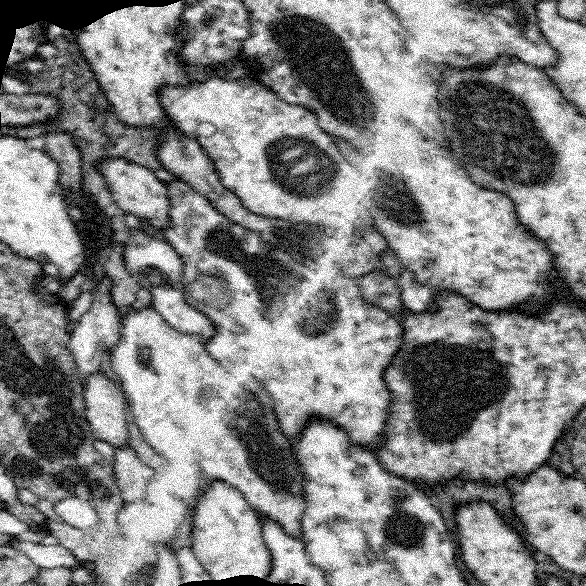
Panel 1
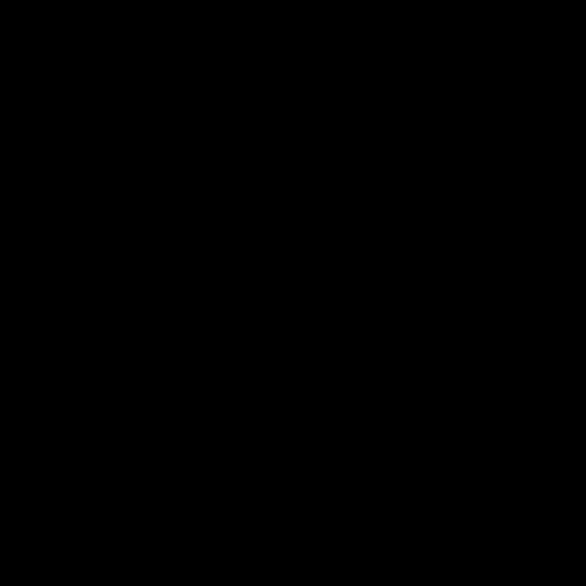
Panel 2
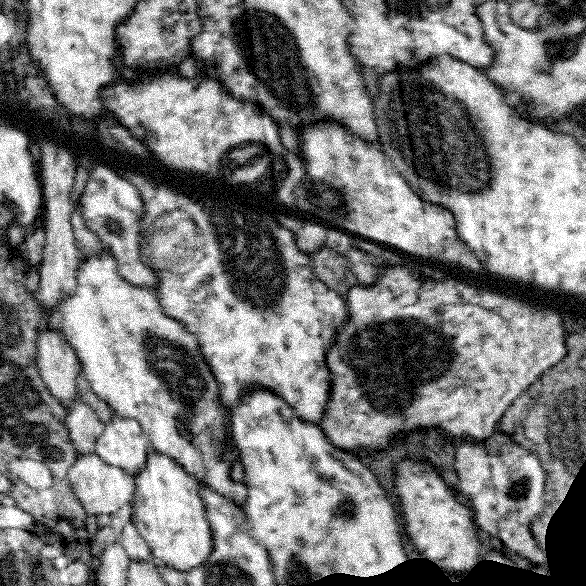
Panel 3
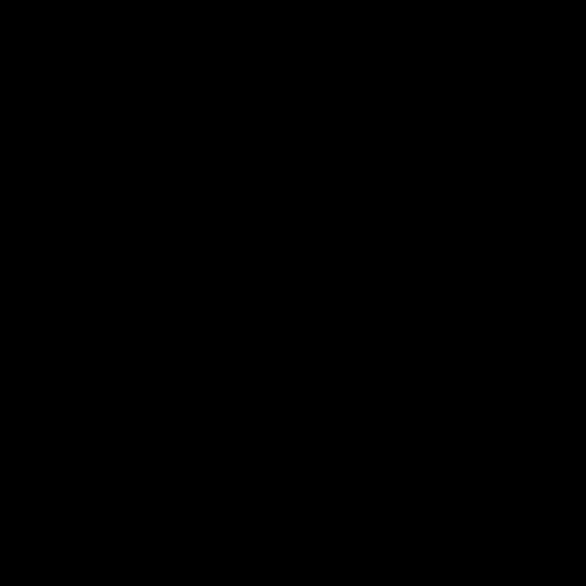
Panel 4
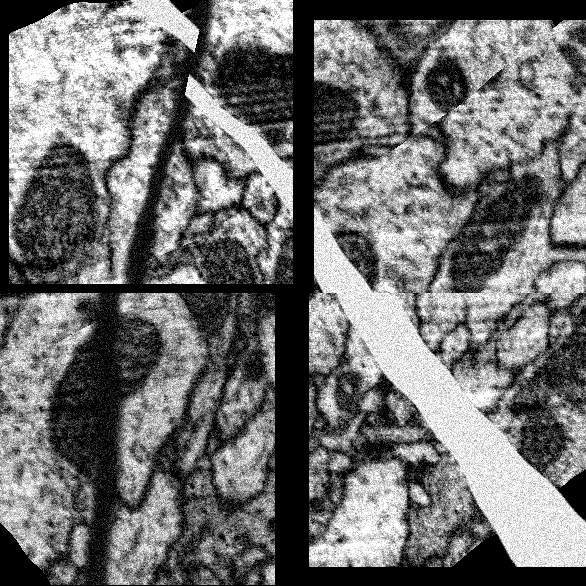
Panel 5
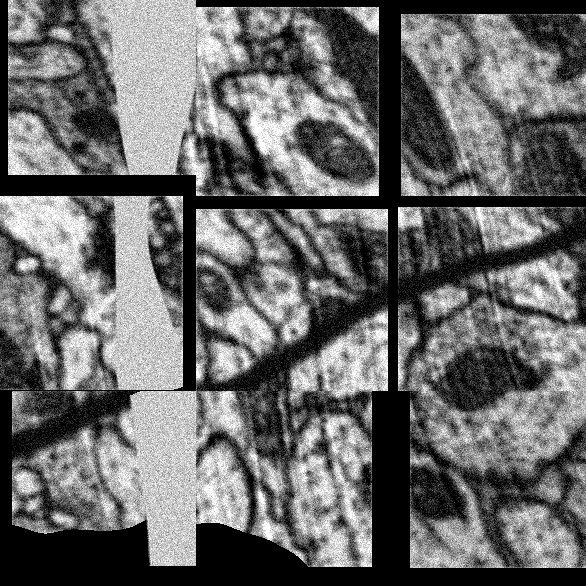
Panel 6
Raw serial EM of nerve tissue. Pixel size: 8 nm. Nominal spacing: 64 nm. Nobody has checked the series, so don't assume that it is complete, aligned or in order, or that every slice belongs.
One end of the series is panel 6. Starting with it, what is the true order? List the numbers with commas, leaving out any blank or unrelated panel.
6, 5, 1, 3

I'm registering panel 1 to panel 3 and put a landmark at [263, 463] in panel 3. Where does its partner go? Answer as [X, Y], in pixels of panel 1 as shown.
[315, 482]

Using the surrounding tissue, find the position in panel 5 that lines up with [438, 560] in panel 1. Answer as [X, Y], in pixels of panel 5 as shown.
[453, 48]

